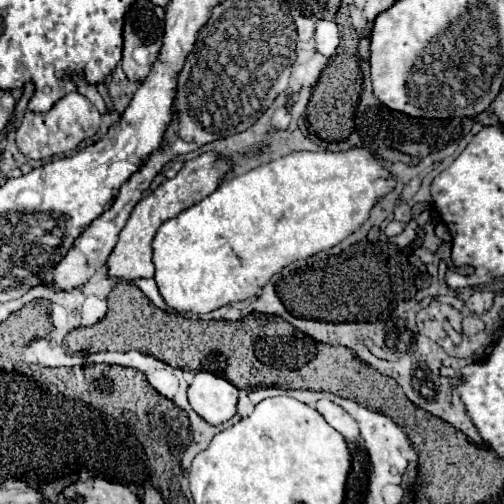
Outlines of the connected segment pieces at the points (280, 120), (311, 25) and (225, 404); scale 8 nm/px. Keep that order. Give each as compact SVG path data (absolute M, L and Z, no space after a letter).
M282 106L282 108L274 110L270 124L272 124L272 132L278 132L278 130L288 128L288 124L290 124L290 112L288 112L288 108Z
M294 16L294 22L296 22L296 28L298 28L298 40L300 42L306 42L314 36L314 30L316 30L316 20L312 18L306 18L306 16Z
M196 372L188 386L188 402L198 416L202 416L208 424L218 426L236 414L238 388L222 376Z

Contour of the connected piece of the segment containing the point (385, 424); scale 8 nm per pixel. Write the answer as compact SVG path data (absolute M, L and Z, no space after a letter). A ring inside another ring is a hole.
M282 390L282 394L286 396L292 396L308 406L312 406L318 398L330 398L332 402L340 404L360 426L360 434L362 434L362 440L364 440L364 448L366 448L370 463L371 463L371 473L369 480L378 480L380 484L400 484L400 478L402 478L402 472L406 470L408 466L408 460L402 456L402 450L412 450L412 444L408 442L408 436L406 432L388 416L382 416L380 412L372 412L360 404L356 404L354 400L348 400L348 398L340 398L340 396L334 396L334 394L328 394L328 392L312 392L312 390ZM396 440L402 440L400 446L408 446L408 448L400 448Z

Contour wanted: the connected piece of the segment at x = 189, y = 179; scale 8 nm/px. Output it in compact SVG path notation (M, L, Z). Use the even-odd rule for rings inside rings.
M204 152L196 156L194 160L188 160L182 170L172 178L164 180L148 198L144 196L132 210L126 226L120 232L118 244L114 246L110 258L108 258L108 272L114 278L122 280L136 280L136 278L152 278L154 276L154 264L152 264L152 240L156 236L156 228L174 216L178 216L182 210L194 206L196 202L210 196L216 186L222 182L222 178L232 170L232 162L222 160L216 156L216 152Z

